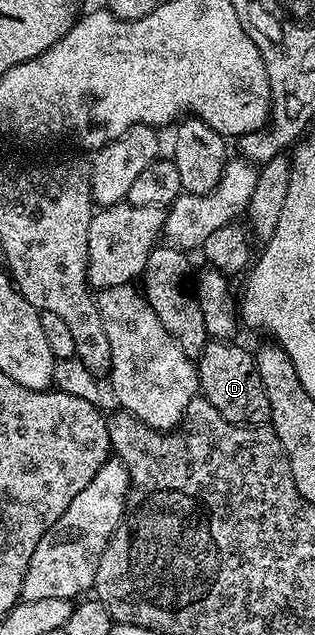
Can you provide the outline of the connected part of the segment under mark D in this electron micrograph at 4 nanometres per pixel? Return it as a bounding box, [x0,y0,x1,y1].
[198,340,272,426]

